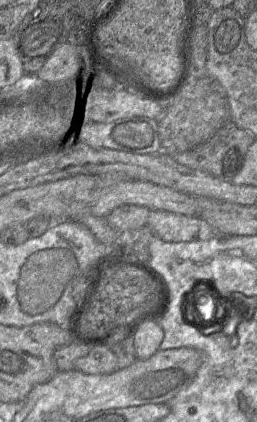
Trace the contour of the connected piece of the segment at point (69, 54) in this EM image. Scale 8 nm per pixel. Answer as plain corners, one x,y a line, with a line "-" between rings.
68,42
57,44
36,76
43,83
54,85
81,76
81,68
77,66
75,47

